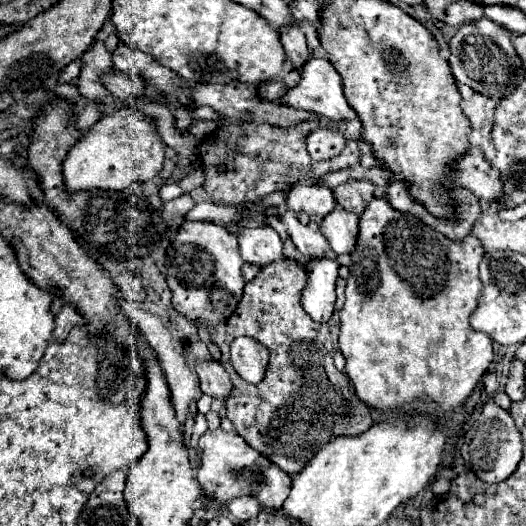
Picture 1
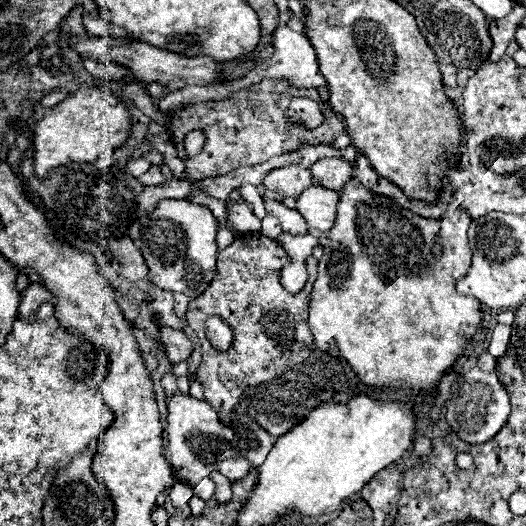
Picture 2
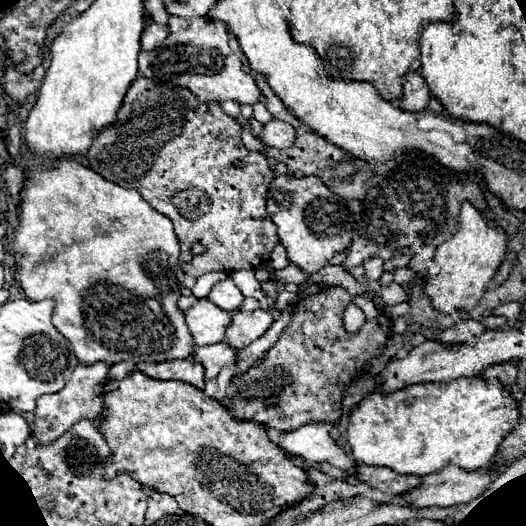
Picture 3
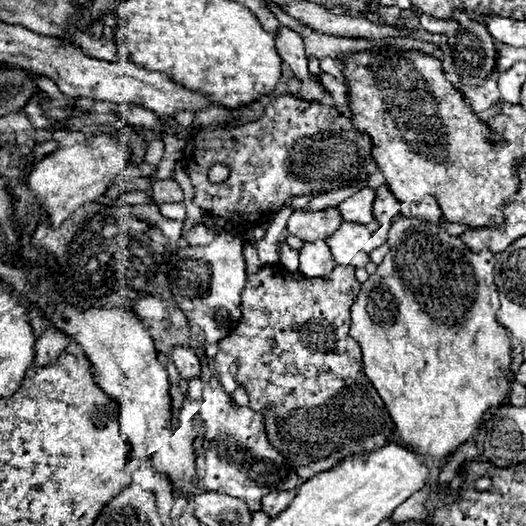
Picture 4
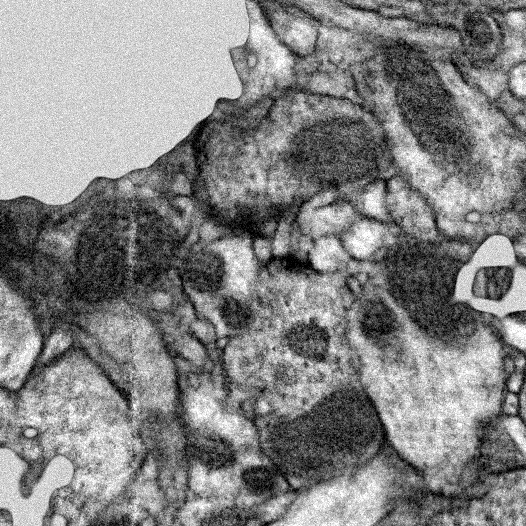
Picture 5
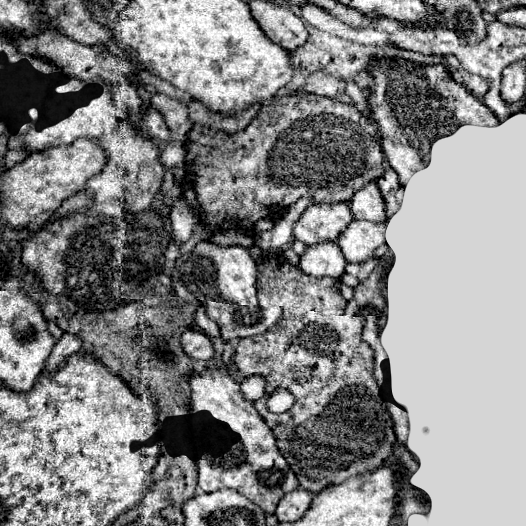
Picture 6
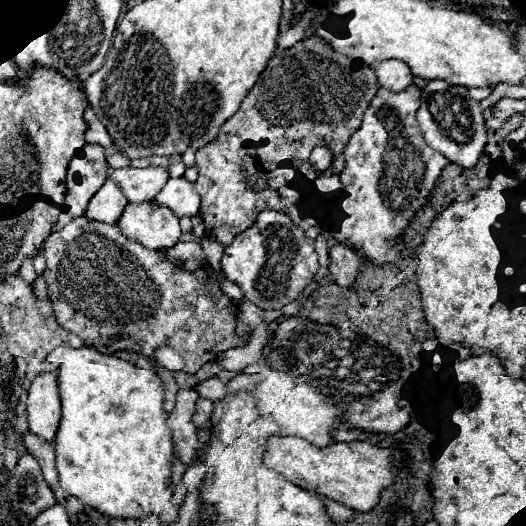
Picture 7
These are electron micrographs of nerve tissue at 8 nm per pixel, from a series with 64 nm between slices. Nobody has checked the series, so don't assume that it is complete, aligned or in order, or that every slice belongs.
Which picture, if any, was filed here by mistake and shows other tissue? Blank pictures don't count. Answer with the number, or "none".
none

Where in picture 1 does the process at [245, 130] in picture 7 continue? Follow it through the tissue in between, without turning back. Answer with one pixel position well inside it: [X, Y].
[307, 399]

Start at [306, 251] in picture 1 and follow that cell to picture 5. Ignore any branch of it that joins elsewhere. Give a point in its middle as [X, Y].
[329, 256]

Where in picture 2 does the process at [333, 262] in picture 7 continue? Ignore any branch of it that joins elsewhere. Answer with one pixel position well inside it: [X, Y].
[179, 349]

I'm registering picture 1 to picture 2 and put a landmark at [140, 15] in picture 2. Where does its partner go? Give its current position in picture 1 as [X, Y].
[165, 42]

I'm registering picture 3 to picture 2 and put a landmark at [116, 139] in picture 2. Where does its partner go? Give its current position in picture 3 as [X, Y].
[423, 279]

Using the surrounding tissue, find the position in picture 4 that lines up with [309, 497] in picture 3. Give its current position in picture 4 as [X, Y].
[339, 39]

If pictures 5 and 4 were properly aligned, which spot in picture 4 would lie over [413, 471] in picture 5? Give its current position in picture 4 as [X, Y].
[422, 463]

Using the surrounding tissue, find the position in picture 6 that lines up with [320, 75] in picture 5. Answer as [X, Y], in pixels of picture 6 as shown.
[309, 75]

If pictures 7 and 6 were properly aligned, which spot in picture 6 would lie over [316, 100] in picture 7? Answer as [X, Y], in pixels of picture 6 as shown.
[331, 432]

